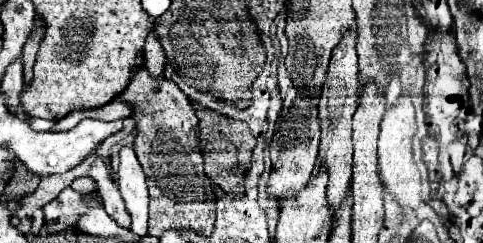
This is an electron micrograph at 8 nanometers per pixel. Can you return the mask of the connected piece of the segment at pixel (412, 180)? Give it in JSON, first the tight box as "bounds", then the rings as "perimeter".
{"bounds":[379,94,421,208],"perimeter":[[[401,94],[397,102],[385,112],[385,118],[381,122],[381,134],[379,134],[379,172],[381,180],[385,184],[385,190],[395,196],[395,200],[401,206],[417,208],[421,202],[421,176],[417,170],[417,164],[413,162],[413,136],[417,132],[415,124],[415,110],[411,104],[411,98],[407,94]]]}

